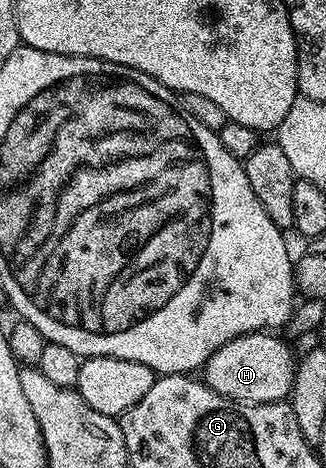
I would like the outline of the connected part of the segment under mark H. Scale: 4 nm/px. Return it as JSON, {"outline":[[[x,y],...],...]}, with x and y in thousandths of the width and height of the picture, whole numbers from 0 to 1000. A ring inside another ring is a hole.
{"outline":[[[770,709],[693,731],[620,786],[623,814],[666,842],[748,861],[837,861],[871,855],[905,806],[896,744],[828,709]]]}

